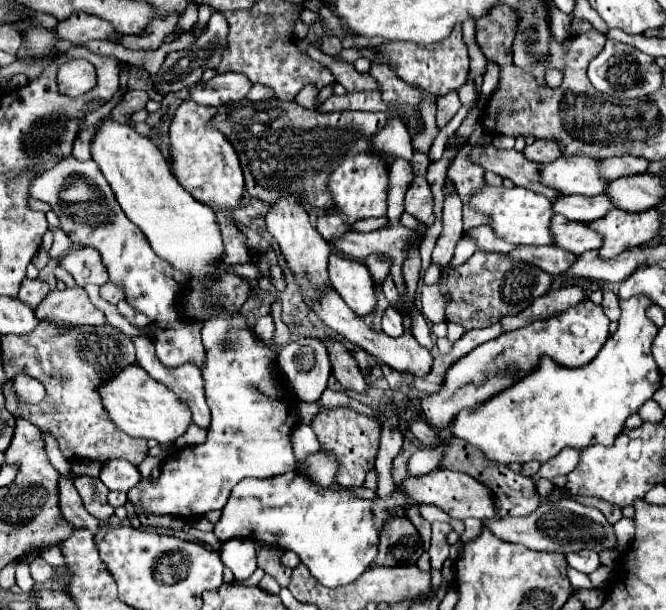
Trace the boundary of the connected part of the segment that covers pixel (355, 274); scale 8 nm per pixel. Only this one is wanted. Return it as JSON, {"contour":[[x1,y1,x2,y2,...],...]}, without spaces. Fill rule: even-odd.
{"contour":[[329,254,327,272,331,286,355,314,367,316,375,310,375,284,363,262,357,264,357,260,341,254]]}

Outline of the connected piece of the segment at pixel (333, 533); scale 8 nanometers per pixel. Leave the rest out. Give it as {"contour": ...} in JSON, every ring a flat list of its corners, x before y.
{"contour":[[297,472,237,482,213,532,219,540,251,538,293,550,317,582,327,588,355,582,371,566,379,548,379,534,371,526,369,502,357,500,349,492,331,492,329,488,311,484]]}

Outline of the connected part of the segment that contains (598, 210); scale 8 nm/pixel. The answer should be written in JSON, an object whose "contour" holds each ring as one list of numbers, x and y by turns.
{"contour":[[605,194,599,196,561,196,551,202,553,214,561,214,575,222,591,222,595,218,603,218,607,210,611,210,611,200]]}

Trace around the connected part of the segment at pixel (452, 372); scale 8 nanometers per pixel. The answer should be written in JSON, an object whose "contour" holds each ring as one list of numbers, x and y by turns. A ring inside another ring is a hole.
{"contour":[[587,298,577,306,555,314,553,318,537,320,527,324,525,328,505,332,453,362,445,372,441,390,421,398,421,414,425,416,429,426,437,430,449,428,461,410,475,410,479,402,489,400,491,396,511,388,513,384,529,376,539,366,539,360,543,356,549,356,553,362,565,368,583,368,599,354,607,338,609,318,599,304,593,304]]}

